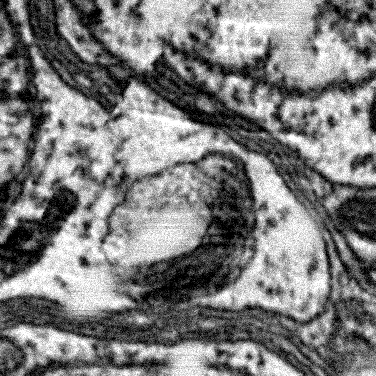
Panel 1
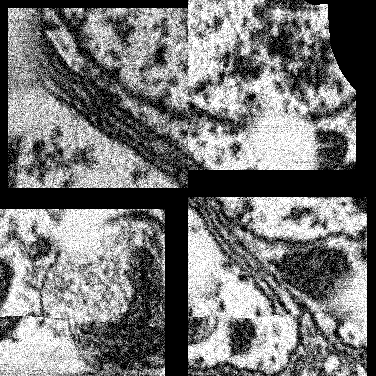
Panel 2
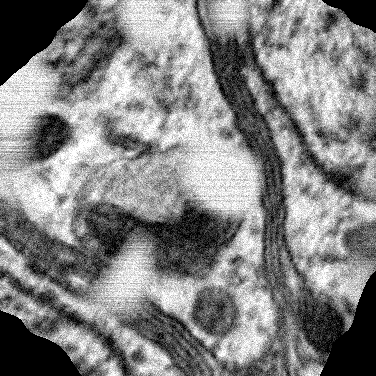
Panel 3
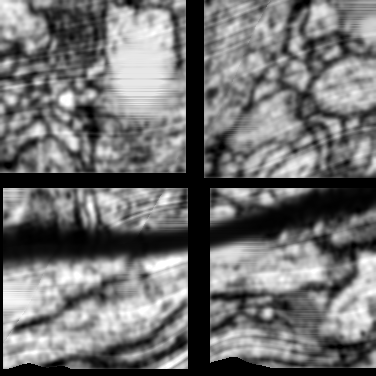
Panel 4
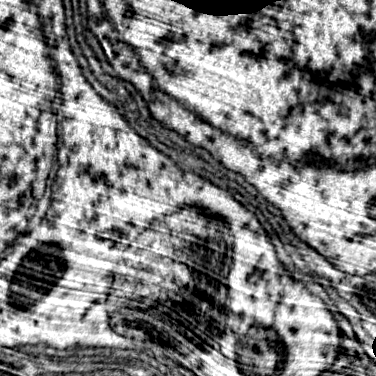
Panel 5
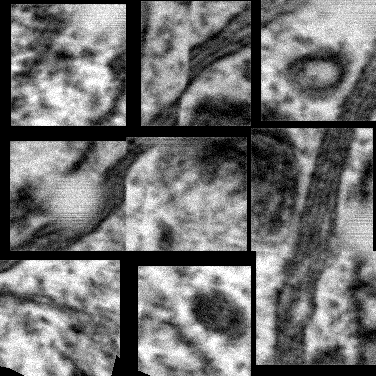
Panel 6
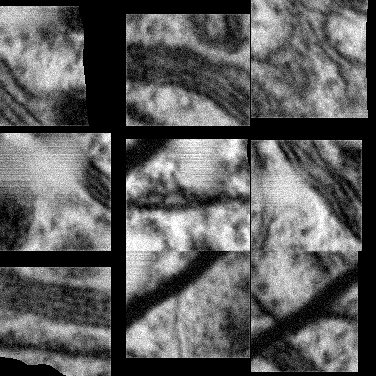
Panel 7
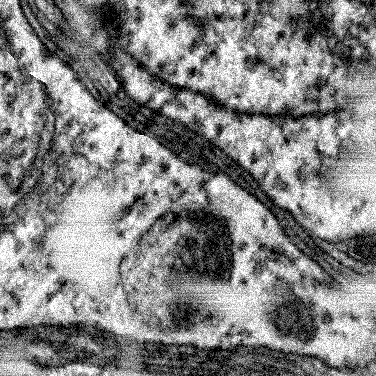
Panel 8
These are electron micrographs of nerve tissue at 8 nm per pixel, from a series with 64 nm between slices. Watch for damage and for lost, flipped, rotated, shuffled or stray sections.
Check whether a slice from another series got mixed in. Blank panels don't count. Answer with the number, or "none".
4

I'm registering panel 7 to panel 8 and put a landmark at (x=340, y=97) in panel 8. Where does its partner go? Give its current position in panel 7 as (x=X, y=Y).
(x=189, y=195)

